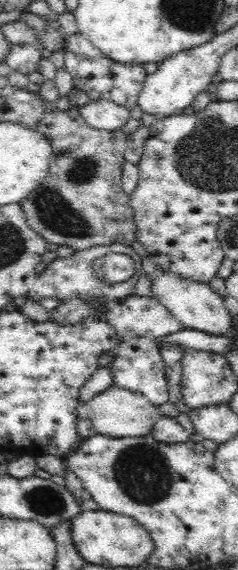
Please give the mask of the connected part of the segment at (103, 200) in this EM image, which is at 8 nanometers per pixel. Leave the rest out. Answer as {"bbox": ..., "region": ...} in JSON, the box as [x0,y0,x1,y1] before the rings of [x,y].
{"bbox":[21,110,136,252],"region":[[[45,110],[41,121],[33,127],[49,140],[52,149],[50,170],[47,177],[33,192],[22,199],[21,206],[25,221],[33,232],[46,242],[58,246],[67,246],[78,252],[96,245],[123,244],[131,246],[136,241],[136,229],[133,213],[129,207],[129,195],[123,191],[121,169],[123,167],[125,141],[128,135],[119,130],[101,131],[85,123],[83,116],[72,110]]]}

